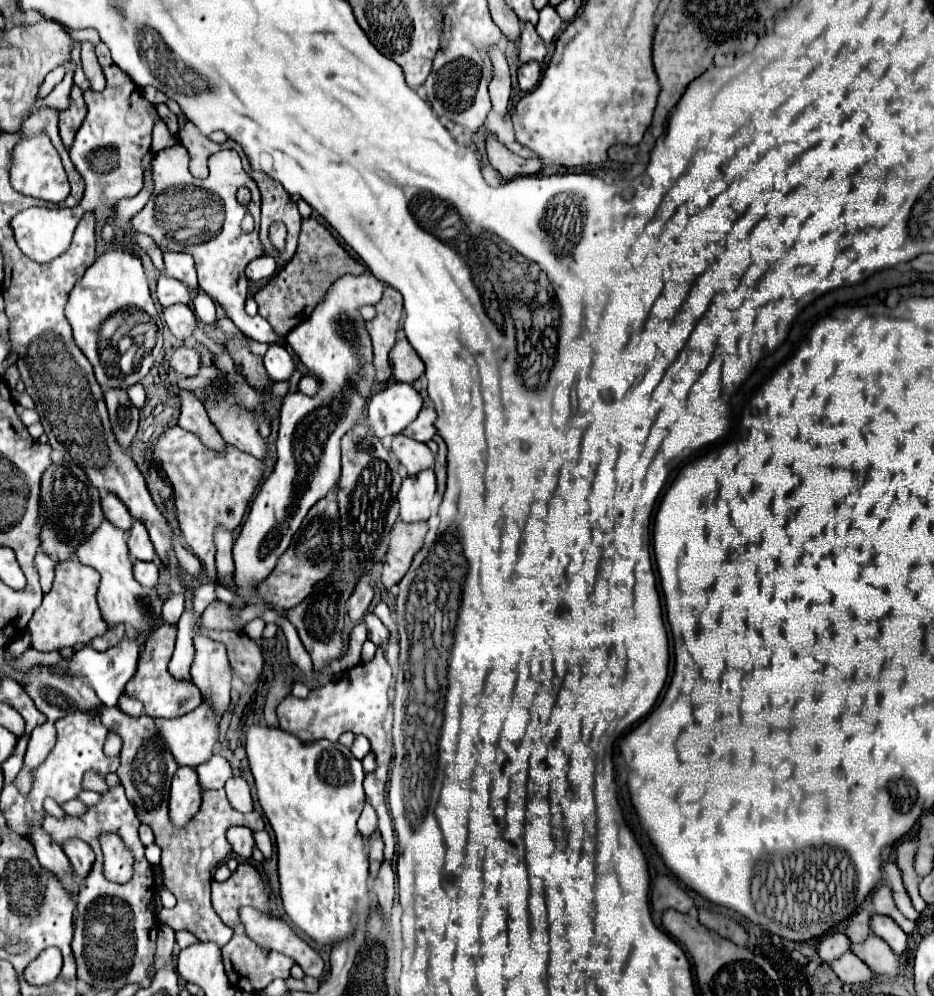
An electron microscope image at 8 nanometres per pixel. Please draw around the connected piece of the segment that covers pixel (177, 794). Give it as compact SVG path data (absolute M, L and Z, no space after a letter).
M181 766L171 782L169 792L169 818L175 828L183 828L199 812L201 788L195 768Z

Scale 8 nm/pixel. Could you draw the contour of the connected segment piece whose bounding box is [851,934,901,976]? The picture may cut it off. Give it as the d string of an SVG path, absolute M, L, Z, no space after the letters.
M871 934L865 942L853 944L851 952L859 956L875 974L881 976L897 976L899 974L899 956L875 934Z

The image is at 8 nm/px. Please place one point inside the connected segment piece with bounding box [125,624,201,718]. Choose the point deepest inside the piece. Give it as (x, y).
(163, 697)

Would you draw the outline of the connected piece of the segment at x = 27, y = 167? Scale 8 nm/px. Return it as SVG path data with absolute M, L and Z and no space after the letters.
M43 134L23 138L14 148L11 161L11 184L17 192L33 198L41 198L47 202L63 202L69 196L69 182L63 170L59 152L53 148L51 140Z

